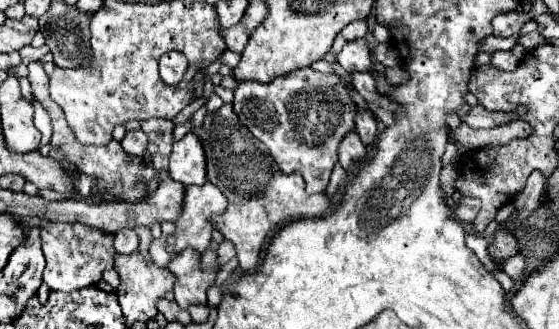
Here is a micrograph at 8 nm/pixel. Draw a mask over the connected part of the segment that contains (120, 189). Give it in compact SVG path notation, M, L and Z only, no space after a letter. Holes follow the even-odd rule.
M40 61L36 63L30 63L28 65L28 81L32 83L32 91L34 91L34 97L44 105L44 109L48 111L50 119L52 119L52 149L50 149L50 157L54 159L70 159L82 173L86 175L96 175L100 177L100 181L104 185L110 187L110 193L108 197L118 197L120 201L138 201L142 199L148 191L156 189L158 185L158 179L154 179L154 169L150 163L144 163L142 157L134 157L134 155L128 155L126 151L122 151L122 145L118 141L110 141L110 147L96 147L96 145L82 145L76 141L72 129L68 127L66 119L64 119L64 111L60 109L60 105L56 101L50 99L50 93L48 93L48 81L50 77L46 75L44 71L44 65ZM144 179L146 181L146 187L136 187L138 181Z

